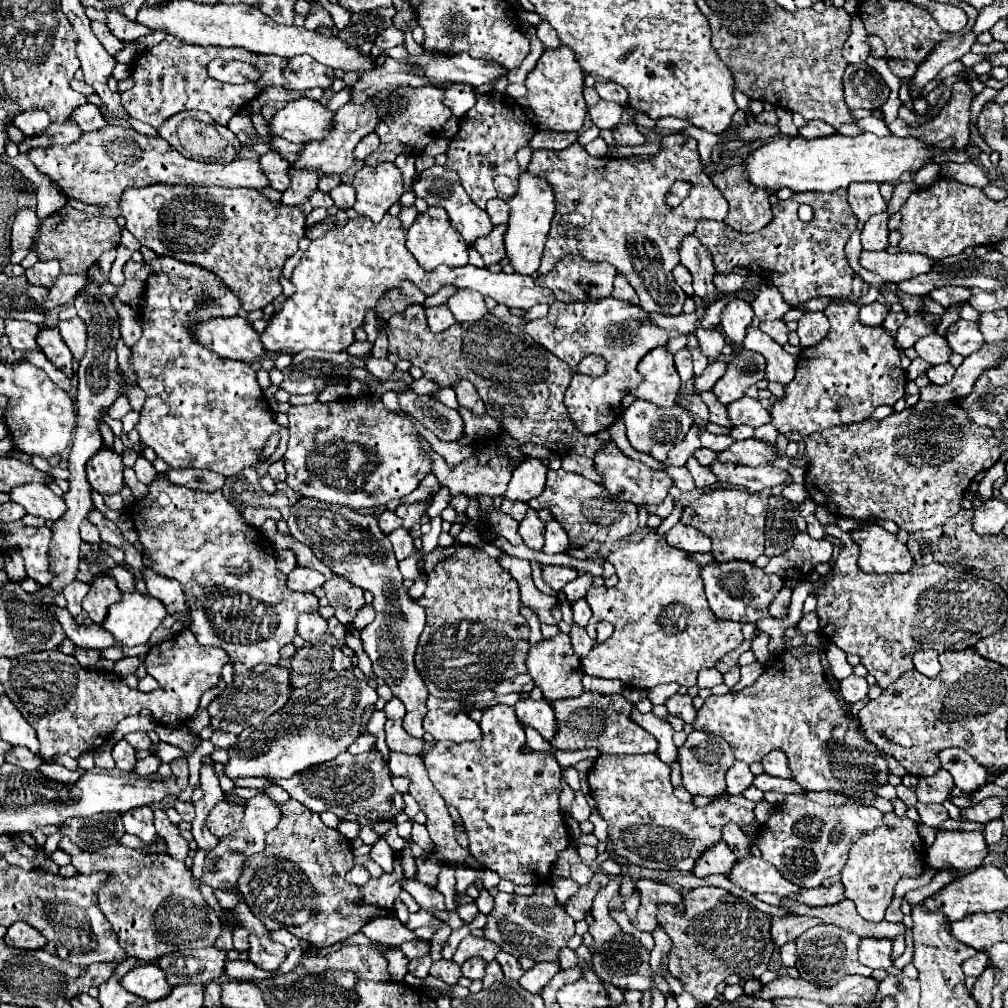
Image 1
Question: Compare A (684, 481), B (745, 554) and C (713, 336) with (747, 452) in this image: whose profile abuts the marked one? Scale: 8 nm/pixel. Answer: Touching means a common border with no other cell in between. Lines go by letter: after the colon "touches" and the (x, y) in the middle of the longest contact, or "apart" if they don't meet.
A: apart
B: apart
C: apart

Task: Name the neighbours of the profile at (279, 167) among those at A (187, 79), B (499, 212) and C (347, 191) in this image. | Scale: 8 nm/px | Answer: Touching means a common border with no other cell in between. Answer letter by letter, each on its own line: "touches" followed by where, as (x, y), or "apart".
A: apart
B: apart
C: apart

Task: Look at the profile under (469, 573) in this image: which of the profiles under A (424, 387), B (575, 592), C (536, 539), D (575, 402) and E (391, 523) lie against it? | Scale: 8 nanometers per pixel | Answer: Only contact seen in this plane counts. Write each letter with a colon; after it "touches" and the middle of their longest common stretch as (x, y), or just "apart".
A: apart
B: apart
C: apart
D: apart
E: apart

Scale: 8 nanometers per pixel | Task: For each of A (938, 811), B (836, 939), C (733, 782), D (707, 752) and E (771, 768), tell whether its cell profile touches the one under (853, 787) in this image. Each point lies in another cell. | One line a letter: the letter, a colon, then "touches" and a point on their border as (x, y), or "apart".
A: apart
B: apart
C: touches (742, 762)
D: touches (721, 738)
E: touches (785, 758)

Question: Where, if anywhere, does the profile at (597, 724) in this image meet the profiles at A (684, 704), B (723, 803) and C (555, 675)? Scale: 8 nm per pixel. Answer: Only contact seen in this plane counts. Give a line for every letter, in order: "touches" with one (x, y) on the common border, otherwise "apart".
A: apart
B: touches (628, 754)
C: touches (567, 697)

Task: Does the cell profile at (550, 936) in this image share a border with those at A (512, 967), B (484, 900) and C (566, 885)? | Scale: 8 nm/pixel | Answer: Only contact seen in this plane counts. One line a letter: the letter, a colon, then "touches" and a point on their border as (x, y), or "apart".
A: touches (509, 953)
B: touches (492, 906)
C: touches (554, 895)

